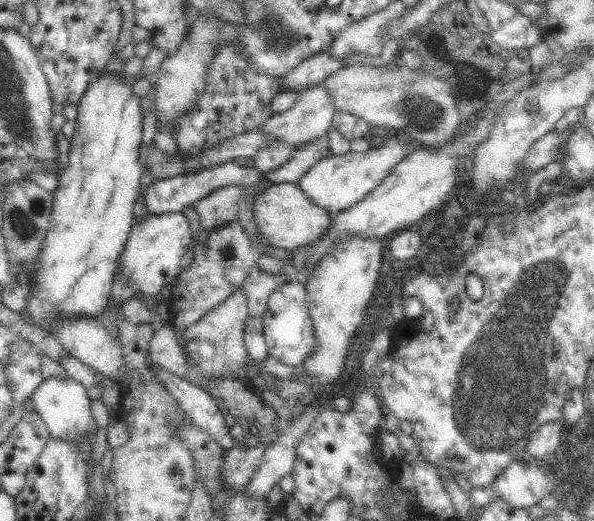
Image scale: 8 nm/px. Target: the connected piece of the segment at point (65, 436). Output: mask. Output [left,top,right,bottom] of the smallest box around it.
[32,376,99,486]

